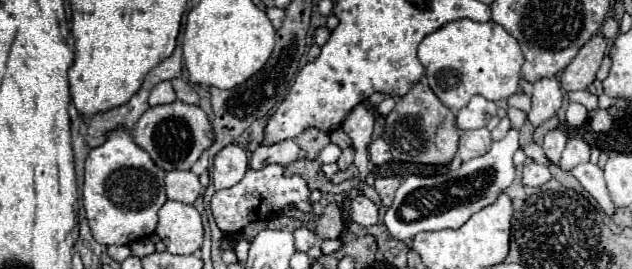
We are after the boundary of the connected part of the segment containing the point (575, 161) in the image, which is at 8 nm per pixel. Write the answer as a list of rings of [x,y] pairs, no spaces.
[[[570,139],[564,153],[562,153],[562,159],[560,159],[558,167],[564,169],[564,171],[570,171],[576,165],[586,163],[588,159],[590,159],[590,145],[584,143],[582,139]]]

